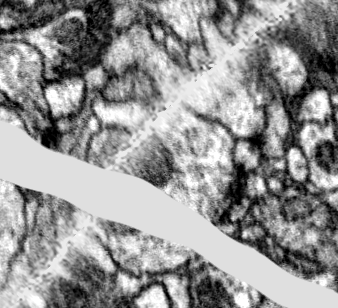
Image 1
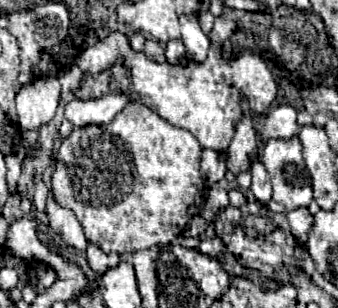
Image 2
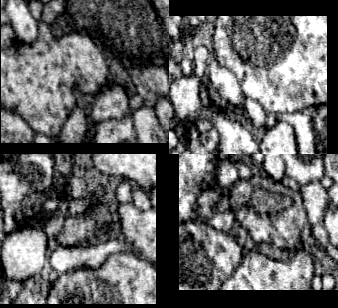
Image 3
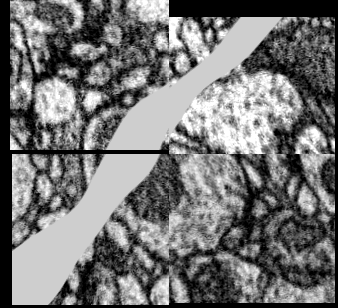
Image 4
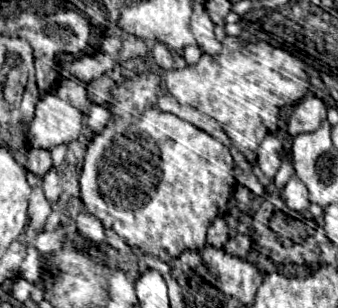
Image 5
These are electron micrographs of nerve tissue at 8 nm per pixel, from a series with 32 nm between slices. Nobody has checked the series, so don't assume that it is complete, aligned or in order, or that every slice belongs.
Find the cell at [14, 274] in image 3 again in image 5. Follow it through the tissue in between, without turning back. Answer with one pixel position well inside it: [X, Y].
[56, 122]

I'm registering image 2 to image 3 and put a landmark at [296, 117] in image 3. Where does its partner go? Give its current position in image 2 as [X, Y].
[136, 257]

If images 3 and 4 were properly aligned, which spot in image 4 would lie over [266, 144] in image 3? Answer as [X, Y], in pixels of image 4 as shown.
[156, 294]

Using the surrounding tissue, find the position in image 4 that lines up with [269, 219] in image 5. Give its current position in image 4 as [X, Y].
[280, 227]

